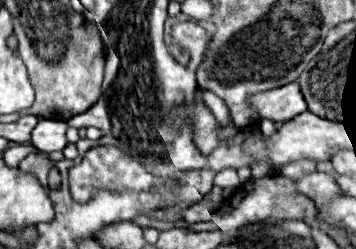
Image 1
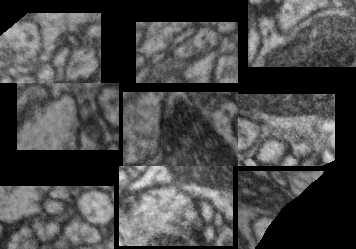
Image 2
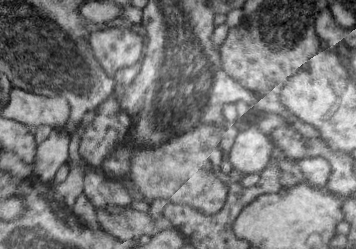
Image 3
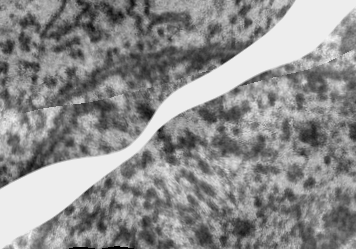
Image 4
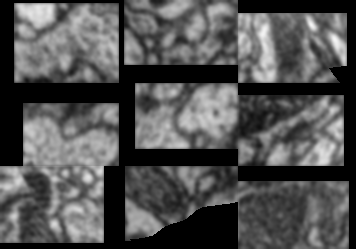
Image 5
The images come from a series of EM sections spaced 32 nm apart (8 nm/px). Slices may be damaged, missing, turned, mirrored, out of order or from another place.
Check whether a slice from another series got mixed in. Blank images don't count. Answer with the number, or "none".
4

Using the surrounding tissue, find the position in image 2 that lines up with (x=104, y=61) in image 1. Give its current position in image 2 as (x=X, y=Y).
(x=192, y=199)

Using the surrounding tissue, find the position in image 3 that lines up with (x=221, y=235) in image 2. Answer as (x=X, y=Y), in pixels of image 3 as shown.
(x=231, y=5)

